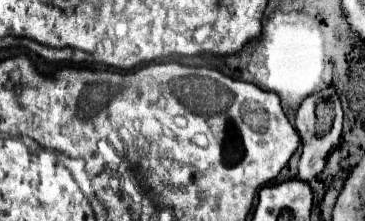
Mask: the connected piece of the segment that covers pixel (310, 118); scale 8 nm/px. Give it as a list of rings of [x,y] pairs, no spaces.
[[[330,86],[322,92],[316,92],[310,98],[306,98],[296,112],[294,126],[296,126],[296,132],[302,140],[302,156],[300,156],[300,162],[298,162],[296,178],[310,182],[316,176],[320,176],[320,172],[326,166],[328,154],[338,146],[338,140],[340,140],[340,134],[342,134],[342,106],[340,106],[340,100],[338,100],[334,88]]]

